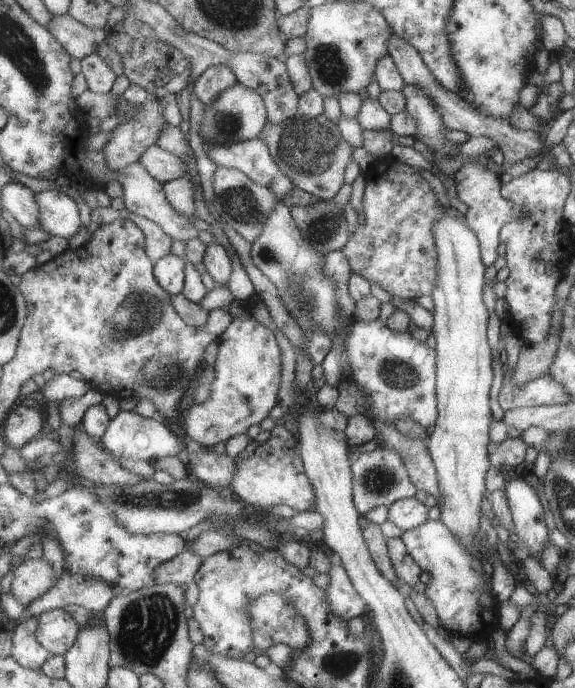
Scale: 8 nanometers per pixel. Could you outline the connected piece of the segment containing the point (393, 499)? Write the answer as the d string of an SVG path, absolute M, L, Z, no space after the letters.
M381 446L369 453L358 453L353 461L355 501L363 515L380 506L391 507L399 500L408 499L418 494L418 487L411 477L408 466L398 450Z

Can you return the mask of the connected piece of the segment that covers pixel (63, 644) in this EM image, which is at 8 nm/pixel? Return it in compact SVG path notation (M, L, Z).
M66 609L46 612L39 620L38 638L53 655L67 655L82 634L83 627Z

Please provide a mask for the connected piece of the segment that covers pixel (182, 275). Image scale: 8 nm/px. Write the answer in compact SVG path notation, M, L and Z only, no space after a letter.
M171 254L157 261L156 273L162 286L172 295L179 295L186 290L188 259Z

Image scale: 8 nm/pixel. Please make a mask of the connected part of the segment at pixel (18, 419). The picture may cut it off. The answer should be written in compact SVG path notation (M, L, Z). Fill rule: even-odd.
M21 403L7 418L3 433L10 445L18 449L26 446L30 440L34 440L42 432L44 424L47 423L39 408L26 407Z

